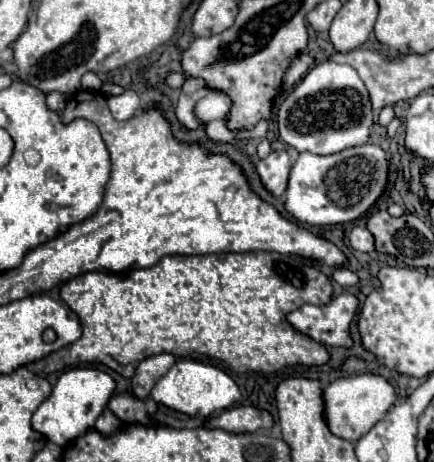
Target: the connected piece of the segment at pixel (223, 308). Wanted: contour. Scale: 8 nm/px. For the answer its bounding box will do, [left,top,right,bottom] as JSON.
[60,252,332,376]

